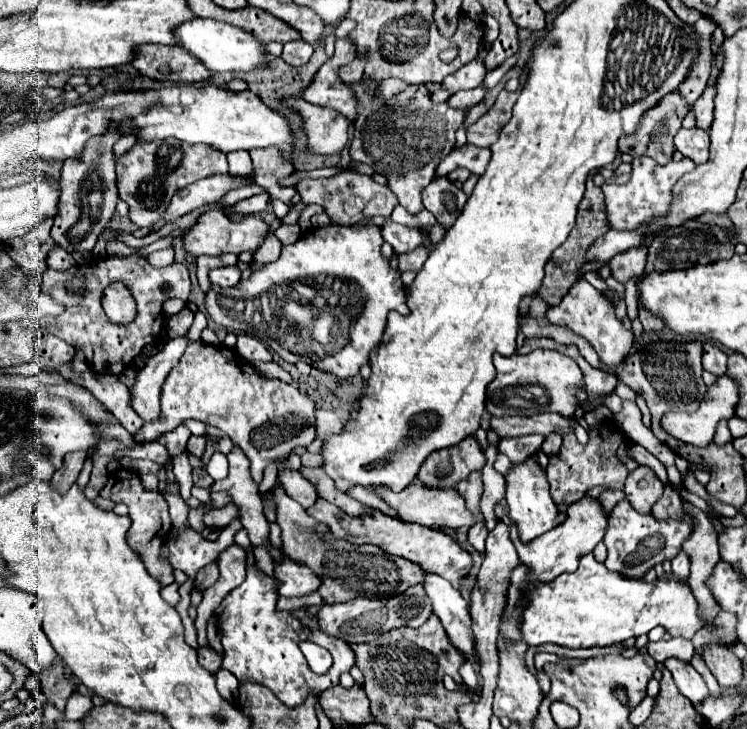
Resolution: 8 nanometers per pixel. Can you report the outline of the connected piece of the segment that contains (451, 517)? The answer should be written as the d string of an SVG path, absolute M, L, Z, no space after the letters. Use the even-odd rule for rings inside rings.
M420 481L410 483L406 489L402 491L392 491L386 485L374 487L372 489L390 509L394 509L398 513L398 517L402 521L412 521L412 523L420 523L426 527L450 527L450 529L458 529L458 527L472 527L474 523L482 521L482 513L480 515L472 515L466 507L462 497L458 497L458 493L454 489L438 489L438 487L426 487Z

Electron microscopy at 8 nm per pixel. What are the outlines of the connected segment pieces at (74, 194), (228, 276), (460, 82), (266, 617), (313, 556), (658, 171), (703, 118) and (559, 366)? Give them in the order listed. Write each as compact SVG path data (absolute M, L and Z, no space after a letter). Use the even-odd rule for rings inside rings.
M94 137L90 145L86 147L86 153L82 155L82 161L66 161L62 165L60 175L60 205L58 215L54 217L52 227L52 239L66 251L92 251L94 243L98 241L98 235L108 225L110 217L116 211L118 203L118 185L116 185L116 173L114 173L114 157L112 157L112 145L118 141L118 137Z
M236 265L232 267L220 267L220 269L212 269L208 273L210 283L220 285L220 287L234 287L240 281L240 269Z
M474 59L468 67L464 67L462 71L450 75L444 79L444 89L450 91L450 93L456 93L460 89L476 89L482 79L484 79L486 71L484 71L484 65L482 65L482 59Z
M256 565L248 567L246 581L232 589L220 607L216 609L216 617L222 627L222 647L224 647L224 663L222 667L232 671L238 681L258 681L272 689L284 705L296 707L306 701L310 693L322 693L328 687L338 685L340 675L348 673L356 667L356 657L352 647L336 637L330 637L318 629L316 617L308 615L306 609L298 611L278 611L276 609L276 591L274 581L264 575ZM298 631L298 635L296 635ZM300 641L314 641L320 647L328 649L334 663L324 675L316 675L302 651L296 647Z
M274 485L266 493L262 493L262 497L274 505L284 553L292 561L320 575L322 583L318 587L318 593L326 605L352 601L356 597L374 597L374 599L382 599L384 595L392 597L404 593L408 587L422 583L422 571L412 561L406 561L402 557L390 557L376 545L350 545L346 541L332 539L330 531L318 521L314 521L306 513L306 509L298 505L298 501L288 497L282 485Z
M638 157L632 161L632 175L626 185L616 183L604 183L602 193L606 197L606 215L610 229L618 231L634 231L638 227L650 225L656 219L666 217L670 211L670 205L674 201L672 189L678 183L678 179L690 171L694 171L698 165L690 159L682 161L670 161L666 165L654 163L650 157Z
M716 81L706 87L706 91L692 107L696 111L696 127L700 129L710 129L714 121L714 95L716 95Z
M538 349L528 355L510 357L494 353L494 367L496 377L486 391L486 411L492 417L534 415L544 411L574 415L574 401L582 401L582 373L570 357L558 351Z

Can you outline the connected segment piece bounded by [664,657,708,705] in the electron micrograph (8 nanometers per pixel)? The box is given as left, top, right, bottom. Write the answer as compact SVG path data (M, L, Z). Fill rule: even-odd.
M670 657L670 659L664 661L664 667L672 673L672 677L674 677L680 693L684 697L688 697L694 705L698 701L702 701L702 697L708 695L708 689L706 689L706 683L704 683L702 675L688 661Z

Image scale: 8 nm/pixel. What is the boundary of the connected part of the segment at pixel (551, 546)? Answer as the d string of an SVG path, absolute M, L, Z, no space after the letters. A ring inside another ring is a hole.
M584 495L580 501L574 501L570 507L568 507L568 513L566 513L566 519L562 525L554 527L552 531L544 533L542 537L536 537L534 541L530 541L528 545L520 543L518 535L516 535L516 529L512 525L510 519L506 519L506 523L510 525L510 539L514 541L516 545L516 551L520 555L520 561L524 565L530 567L532 571L532 579L536 581L550 581L554 577L558 577L560 573L566 573L566 571L574 571L578 569L578 563L584 555L588 555L602 539L604 539L604 533L608 529L608 515L606 511L602 509L602 503L598 501L598 497L590 497L590 495Z

